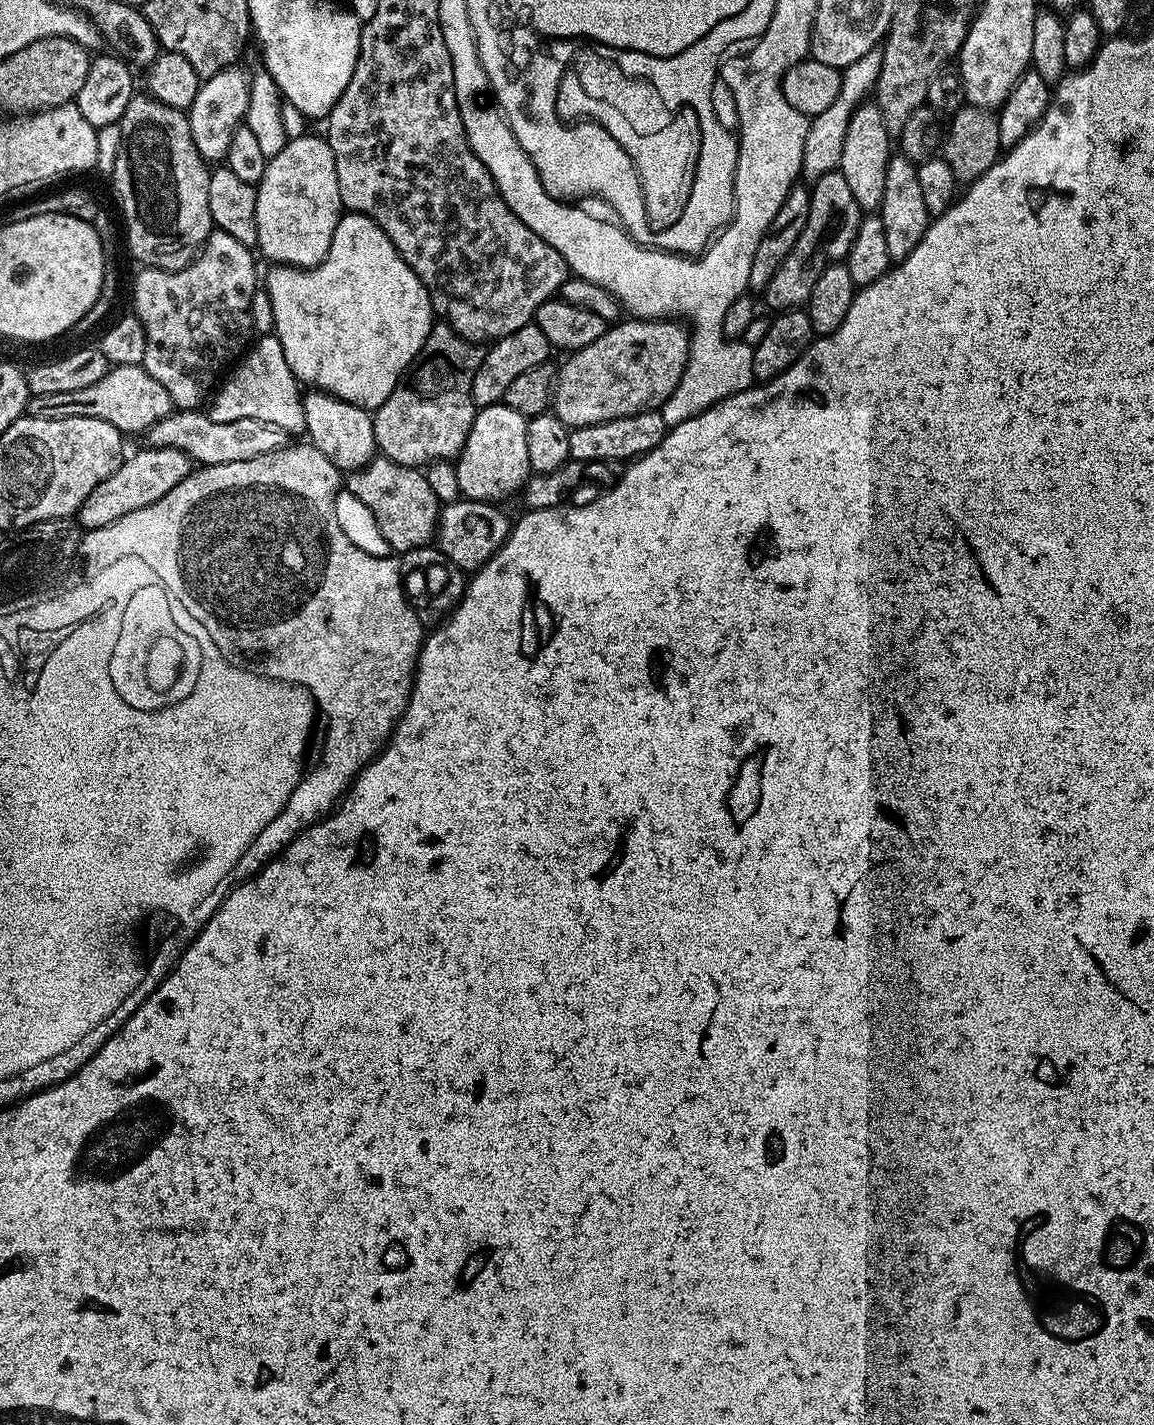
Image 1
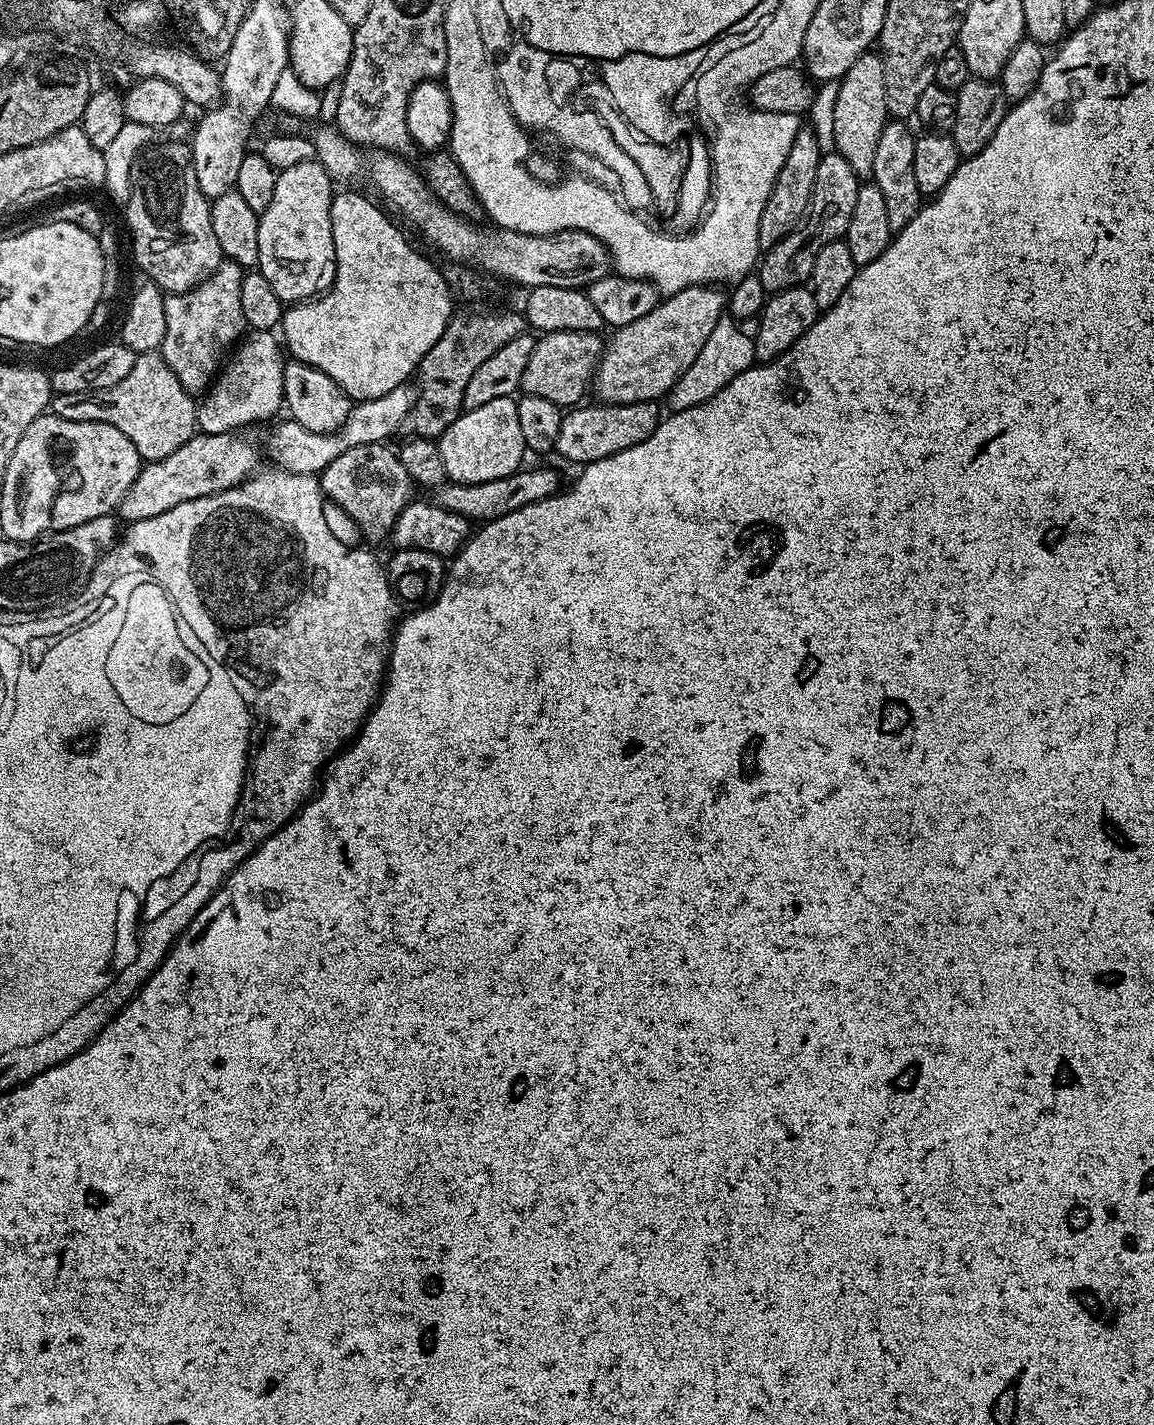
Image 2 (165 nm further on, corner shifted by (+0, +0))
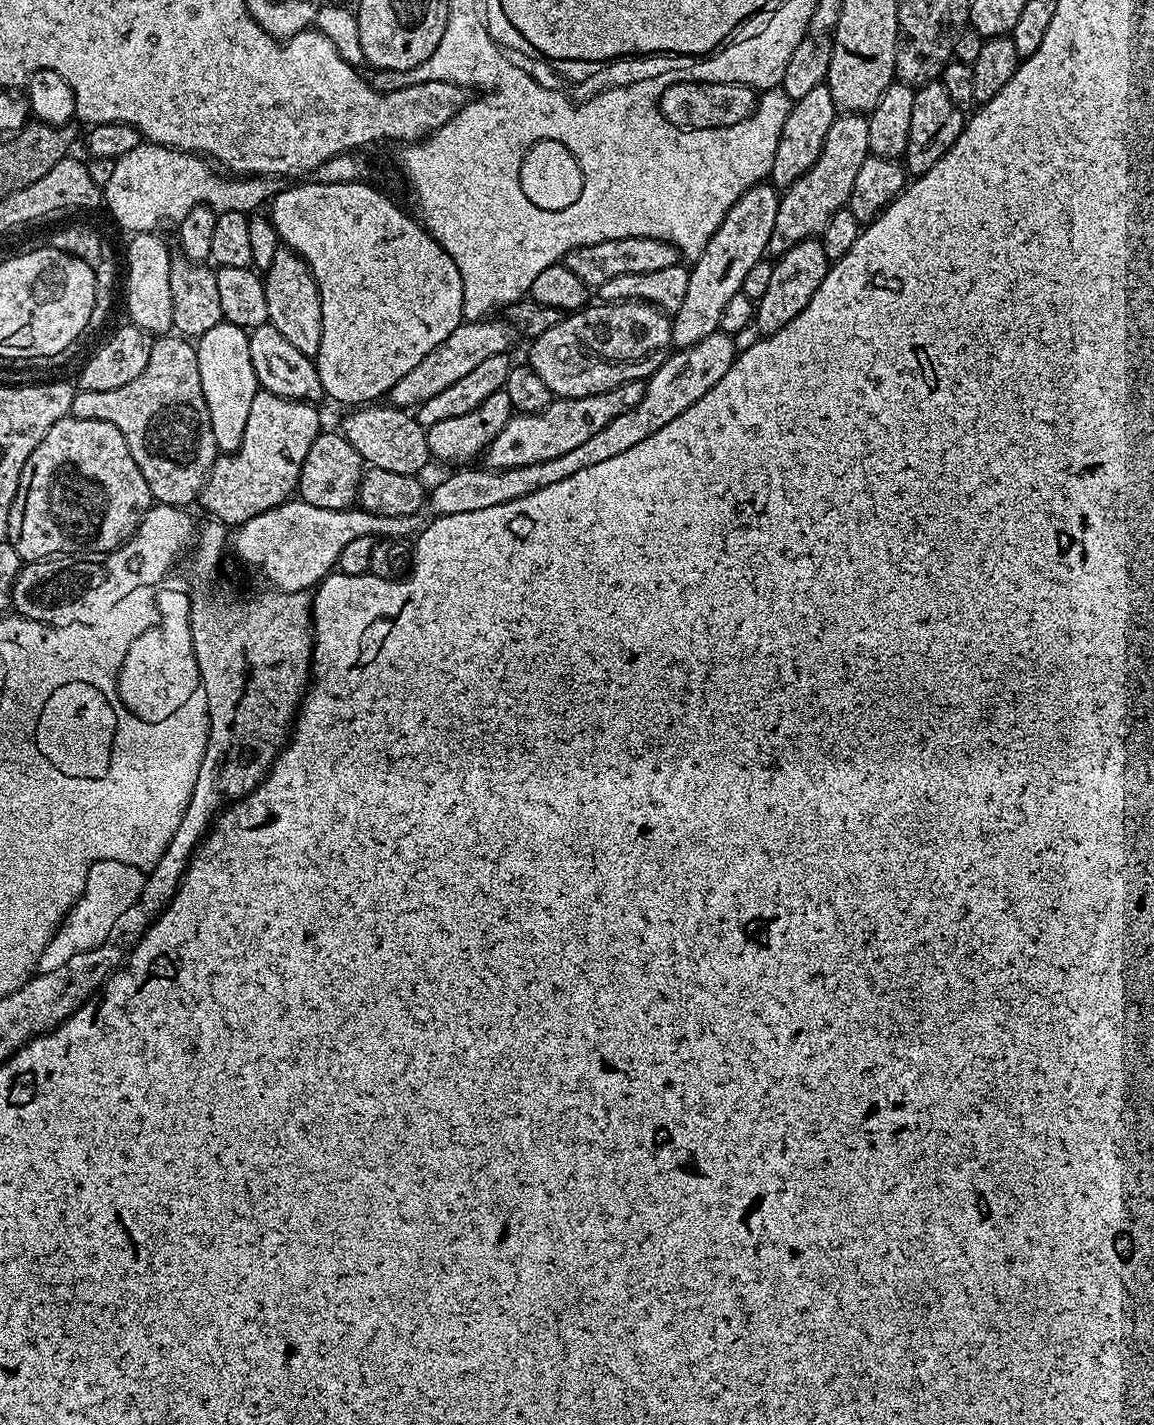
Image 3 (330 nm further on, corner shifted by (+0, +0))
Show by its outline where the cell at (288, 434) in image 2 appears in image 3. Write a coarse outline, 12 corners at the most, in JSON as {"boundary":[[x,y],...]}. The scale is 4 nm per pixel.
{"boundary":[[503,319],[462,322],[390,393],[405,410],[505,354]]}

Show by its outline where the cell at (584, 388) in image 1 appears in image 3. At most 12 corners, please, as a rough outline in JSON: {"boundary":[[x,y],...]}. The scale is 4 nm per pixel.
{"boundary":[[756,184],[691,265],[672,343],[720,328],[767,253],[780,196]]}

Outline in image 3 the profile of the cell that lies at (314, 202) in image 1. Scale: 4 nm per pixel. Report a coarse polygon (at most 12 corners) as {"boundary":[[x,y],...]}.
{"boundary":[[280,246],[266,269],[268,323],[315,357],[320,291],[311,268]]}

